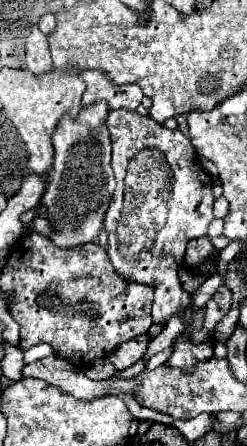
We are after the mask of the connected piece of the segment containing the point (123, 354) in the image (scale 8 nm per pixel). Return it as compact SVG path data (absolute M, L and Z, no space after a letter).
M142 333L140 337L134 337L132 341L126 341L124 345L120 345L120 347L110 355L110 361L114 363L114 367L116 367L118 371L128 369L130 365L134 365L136 361L142 359L142 355L146 353L150 341L152 341L152 337L150 337L148 333Z

